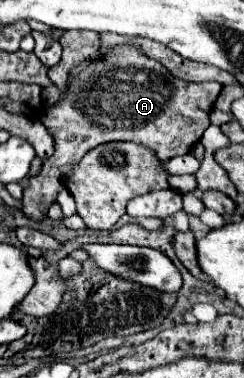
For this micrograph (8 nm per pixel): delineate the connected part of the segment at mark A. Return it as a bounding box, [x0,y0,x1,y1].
[24,45,222,221]

